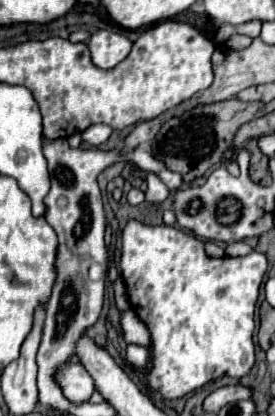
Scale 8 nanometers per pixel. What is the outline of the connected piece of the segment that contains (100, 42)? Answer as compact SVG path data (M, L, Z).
M97 30L89 40L93 64L107 70L117 66L131 52L131 40L111 30Z

